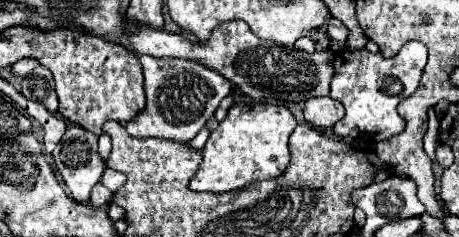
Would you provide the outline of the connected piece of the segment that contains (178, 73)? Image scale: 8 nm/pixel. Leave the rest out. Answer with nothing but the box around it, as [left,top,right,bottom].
[126,56,232,142]

